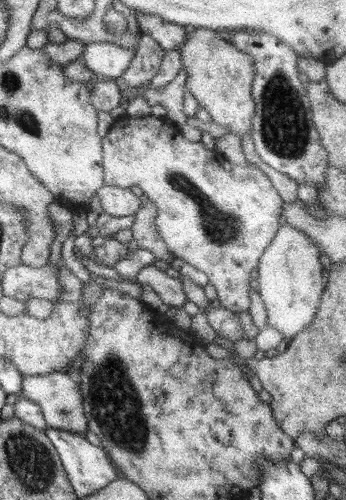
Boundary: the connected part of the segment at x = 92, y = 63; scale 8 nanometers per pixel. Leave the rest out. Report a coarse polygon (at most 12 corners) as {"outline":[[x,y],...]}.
{"outline":[[89,43],[80,58],[100,79],[122,77],[137,49]]}

